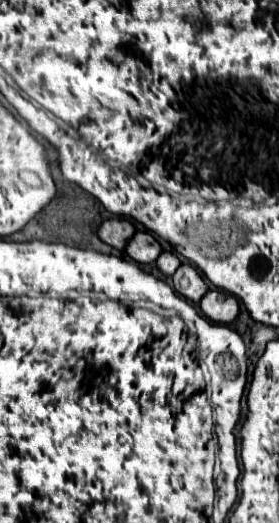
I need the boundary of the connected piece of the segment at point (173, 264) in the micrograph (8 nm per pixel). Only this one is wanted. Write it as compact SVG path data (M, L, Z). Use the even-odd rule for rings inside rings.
M161 253L161 255L157 257L155 265L157 265L157 269L159 269L163 275L173 275L175 269L181 265L181 261L177 259L175 253Z

